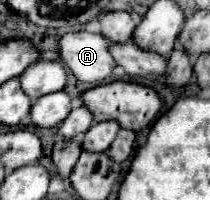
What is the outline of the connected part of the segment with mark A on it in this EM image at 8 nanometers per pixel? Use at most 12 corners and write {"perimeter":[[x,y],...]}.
{"perimeter":[[87,30],[59,38],[65,66],[81,82],[117,68],[111,40]]}

